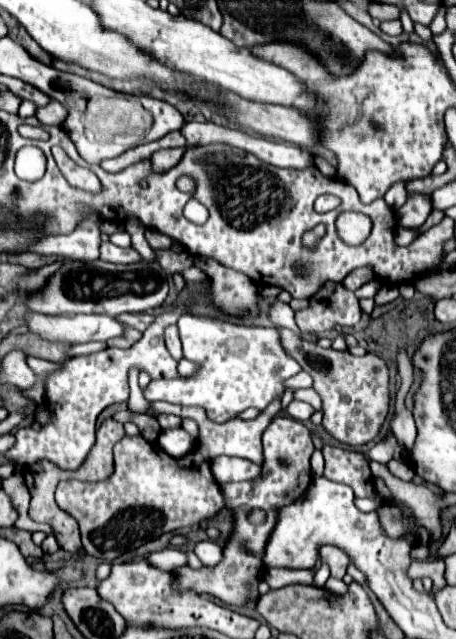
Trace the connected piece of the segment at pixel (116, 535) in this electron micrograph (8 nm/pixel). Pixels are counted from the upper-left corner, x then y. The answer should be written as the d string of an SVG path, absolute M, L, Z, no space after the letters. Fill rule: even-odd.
M163 401L151 404L156 412L188 417L197 422L199 436L192 452L188 452L182 460L174 460L156 444L148 444L142 436L126 436L114 448L116 470L110 478L102 482L66 480L56 488L58 506L78 522L84 550L94 558L114 560L118 554L134 550L166 532L194 528L202 518L226 508L226 498L210 470L212 458L228 454L262 462L260 436L270 420L280 412L280 404L270 404L270 408L260 412L254 420L232 418L224 424L216 424L198 406L187 407Z

